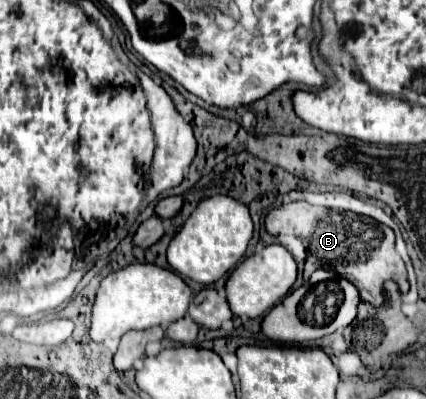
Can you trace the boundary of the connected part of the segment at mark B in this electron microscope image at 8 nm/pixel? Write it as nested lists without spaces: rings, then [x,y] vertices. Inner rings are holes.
[[[305,201],[285,203],[279,209],[271,209],[265,227],[271,235],[299,235],[307,249],[305,277],[309,277],[315,269],[325,267],[333,269],[337,275],[349,279],[357,289],[363,301],[373,307],[383,305],[383,283],[395,281],[401,293],[409,291],[407,271],[401,257],[395,253],[395,235],[393,229],[373,221],[371,217],[357,215],[351,211],[333,211],[325,207],[315,207]]]

